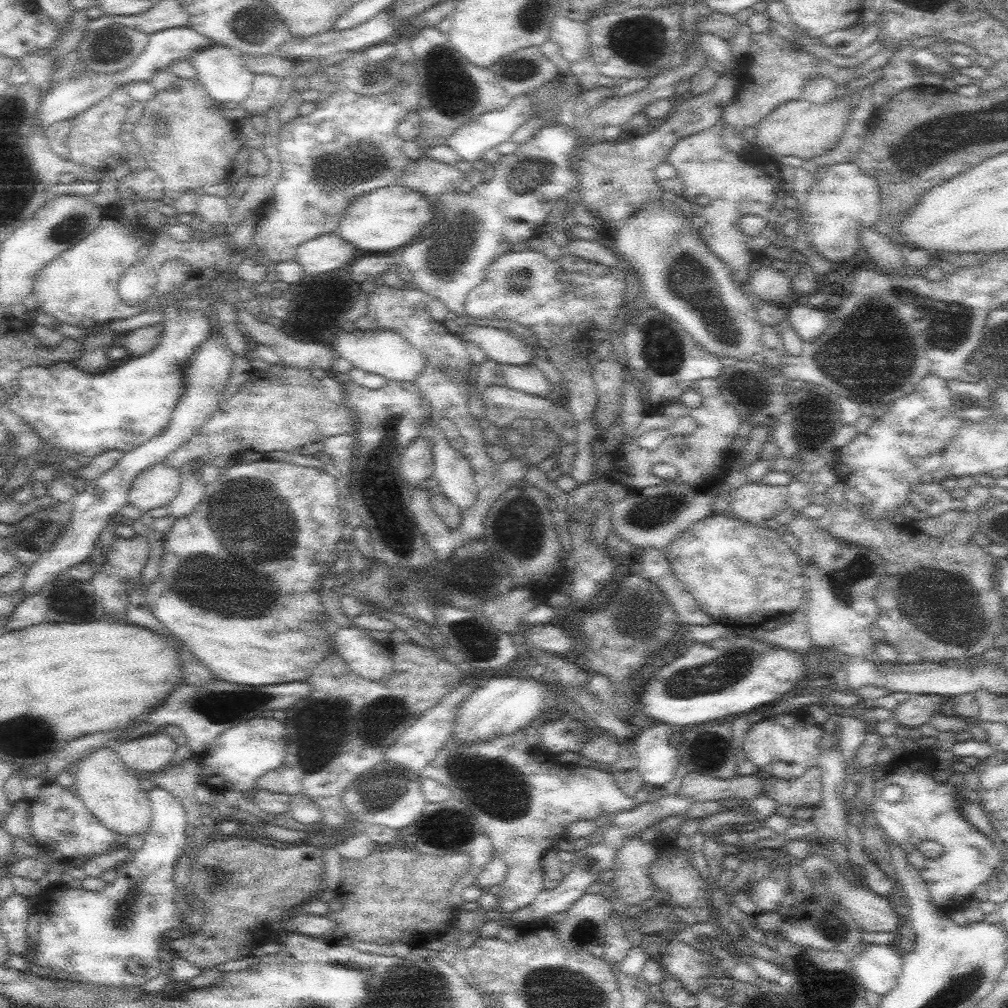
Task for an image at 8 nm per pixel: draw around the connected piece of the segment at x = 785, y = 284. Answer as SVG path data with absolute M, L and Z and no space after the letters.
M761 259L760 267L750 278L750 293L769 304L782 306L791 290L794 291L793 283L790 284L790 281L786 270L776 270Z

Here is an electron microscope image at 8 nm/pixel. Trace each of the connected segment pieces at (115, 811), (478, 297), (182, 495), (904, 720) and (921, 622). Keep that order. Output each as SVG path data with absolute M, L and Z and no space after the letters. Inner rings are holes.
M114 746L106 750L95 750L87 756L88 758L79 761L74 784L87 809L117 834L124 834L127 838L134 834L144 836L149 829L153 812L148 791L142 789L140 778L124 764Z
M533 245L528 250L508 251L498 256L488 267L484 280L465 300L469 316L488 320L509 318L526 326L539 340L539 346L546 350L547 359L562 371L567 396L565 405L572 412L577 428L571 476L578 485L596 478L592 445L601 439L595 422L598 394L587 360L598 344L613 338L612 324L629 290L624 270L623 263L609 267L576 255L565 255L554 261Z
M212 456L198 458L180 469L180 473L182 473L181 487L177 497L168 506L168 514L181 519L200 504L207 485L202 478L202 466L211 465L212 462Z
M918 694L899 703L894 711L898 724L908 728L920 728L929 722L936 710L941 710L945 700L952 696L938 696L934 694Z
M991 496L980 508L970 512L964 510L954 530L942 537L930 537L906 530L902 524L894 524L891 520L872 520L865 516L861 505L846 499L833 507L834 519L829 526L830 535L859 548L872 550L885 560L885 579L877 586L875 594L880 607L876 626L883 629L884 641L901 653L899 663L918 663L922 660L940 663L980 655L993 648L994 638L1007 627L1002 624L1004 598L1000 594L996 577L999 558L988 554L987 548L978 546L973 539L974 533L978 532L982 512L1001 502Z

